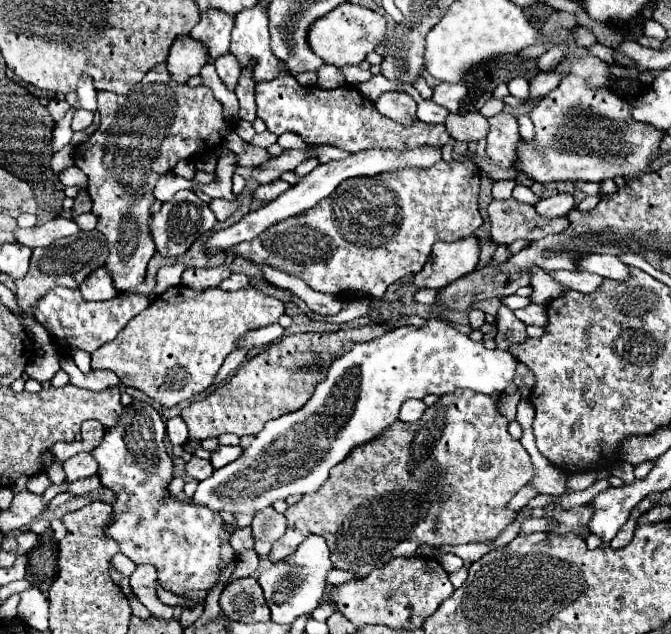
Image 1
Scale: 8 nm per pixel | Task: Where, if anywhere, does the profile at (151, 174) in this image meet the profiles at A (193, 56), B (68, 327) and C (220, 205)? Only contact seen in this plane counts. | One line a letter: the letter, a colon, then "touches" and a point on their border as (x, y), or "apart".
A: touches (171, 76)
B: touches (125, 292)
C: apart

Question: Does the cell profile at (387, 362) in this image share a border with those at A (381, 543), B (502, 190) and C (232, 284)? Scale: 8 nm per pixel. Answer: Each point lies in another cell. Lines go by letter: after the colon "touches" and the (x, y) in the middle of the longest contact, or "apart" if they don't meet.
A: touches (347, 457)
B: apart
C: apart

